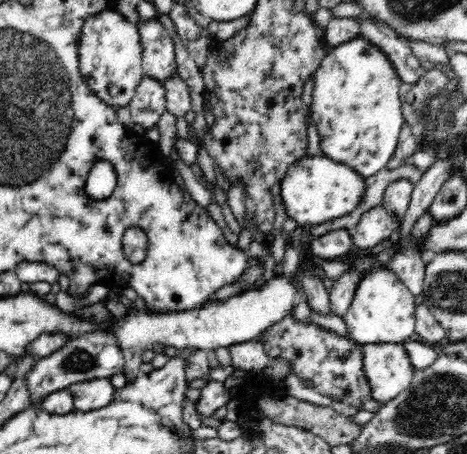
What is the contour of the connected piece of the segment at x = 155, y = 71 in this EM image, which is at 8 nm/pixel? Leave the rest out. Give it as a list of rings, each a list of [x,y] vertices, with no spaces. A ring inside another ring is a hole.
[[[156,17],[144,21],[138,28],[143,47],[144,75],[164,84],[177,74],[173,39]]]

